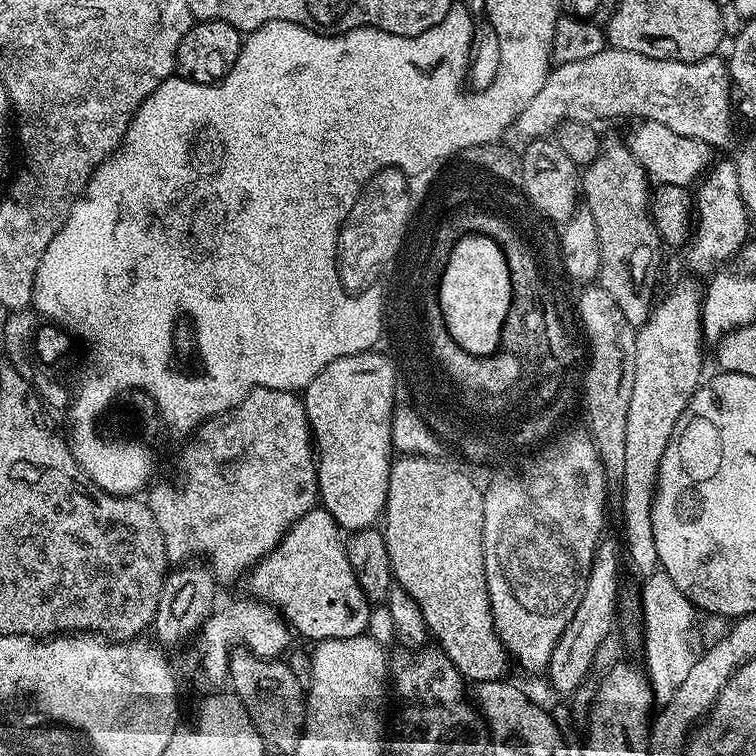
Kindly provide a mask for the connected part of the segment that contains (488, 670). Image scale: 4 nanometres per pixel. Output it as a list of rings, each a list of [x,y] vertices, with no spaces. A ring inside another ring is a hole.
[[[400,454],[393,459],[388,497],[382,513],[382,531],[389,552],[392,579],[398,587],[406,590],[406,594],[410,594],[410,598],[414,598],[435,647],[444,652],[446,658],[450,658],[452,665],[468,682],[499,680],[505,675],[504,667],[510,664],[504,643],[498,639],[494,630],[490,598],[486,590],[483,521],[484,494],[481,485],[476,485],[462,469],[447,464],[444,458],[434,456]]]

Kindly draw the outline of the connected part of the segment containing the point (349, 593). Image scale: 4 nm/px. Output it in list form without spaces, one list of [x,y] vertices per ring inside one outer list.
[[[322,506],[311,508],[306,514],[302,514],[302,518],[298,518],[298,522],[290,526],[288,533],[278,542],[278,546],[265,554],[247,573],[247,595],[271,606],[284,617],[289,629],[297,637],[305,636],[306,639],[312,640],[311,642],[365,635],[369,631],[370,603],[354,576],[344,544],[342,530],[336,525],[331,514]]]

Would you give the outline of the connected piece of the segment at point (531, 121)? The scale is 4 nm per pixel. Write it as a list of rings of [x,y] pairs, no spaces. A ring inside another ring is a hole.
[[[605,46],[602,54],[594,54],[594,58],[555,65],[549,71],[546,82],[542,82],[542,90],[538,90],[538,94],[534,94],[526,110],[518,114],[514,132],[520,136],[528,136],[524,138],[544,138],[555,133],[568,121],[592,126],[597,123],[595,120],[612,120],[615,116],[636,116],[635,118],[640,120],[653,120],[662,126],[670,126],[674,134],[698,138],[710,145],[719,146],[732,132],[734,100],[728,97],[728,88],[730,89],[728,61],[723,55],[720,57],[720,54],[713,54],[704,60],[682,62],[646,58],[644,54],[634,54],[630,50]]]

